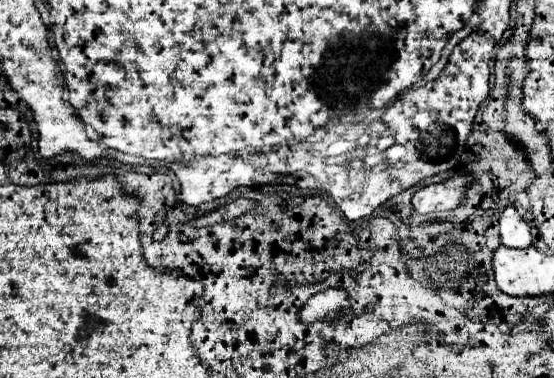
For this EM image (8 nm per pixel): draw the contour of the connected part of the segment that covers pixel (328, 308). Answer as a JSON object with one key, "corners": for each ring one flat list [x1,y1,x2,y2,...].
{"corners":[[327,289,325,293,313,295,309,303,299,311,299,317,303,323,313,323,321,319,333,323,345,307,349,307,347,293,343,289]]}

